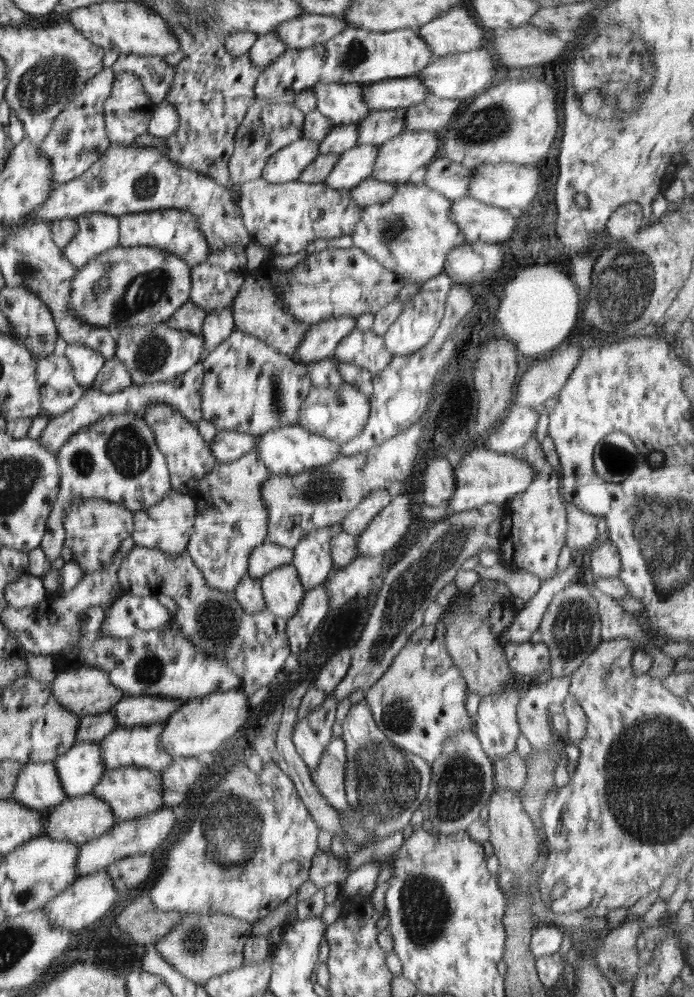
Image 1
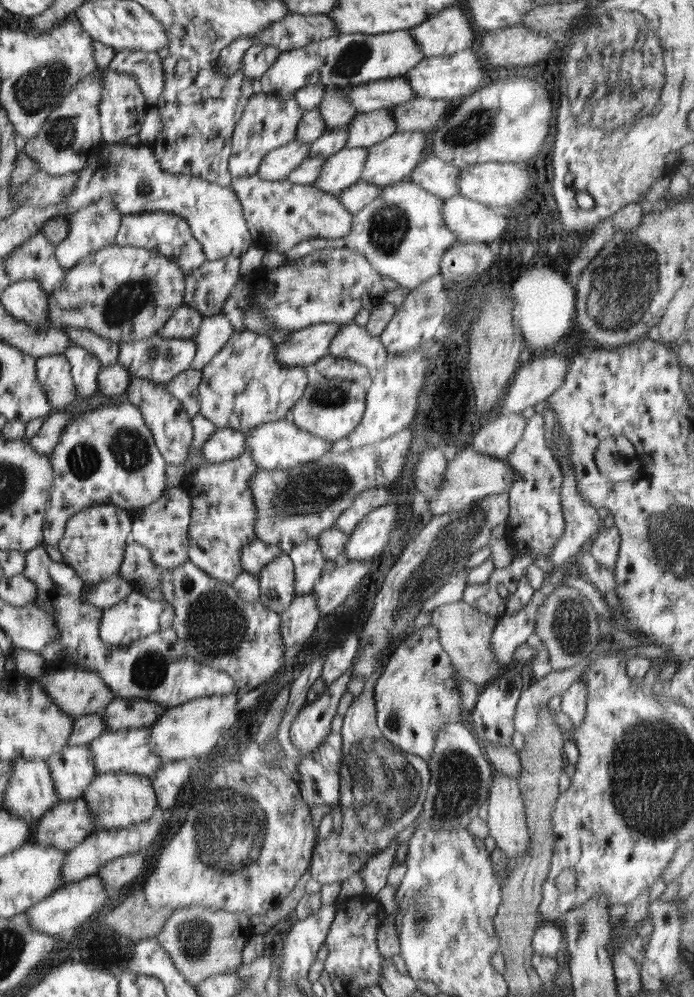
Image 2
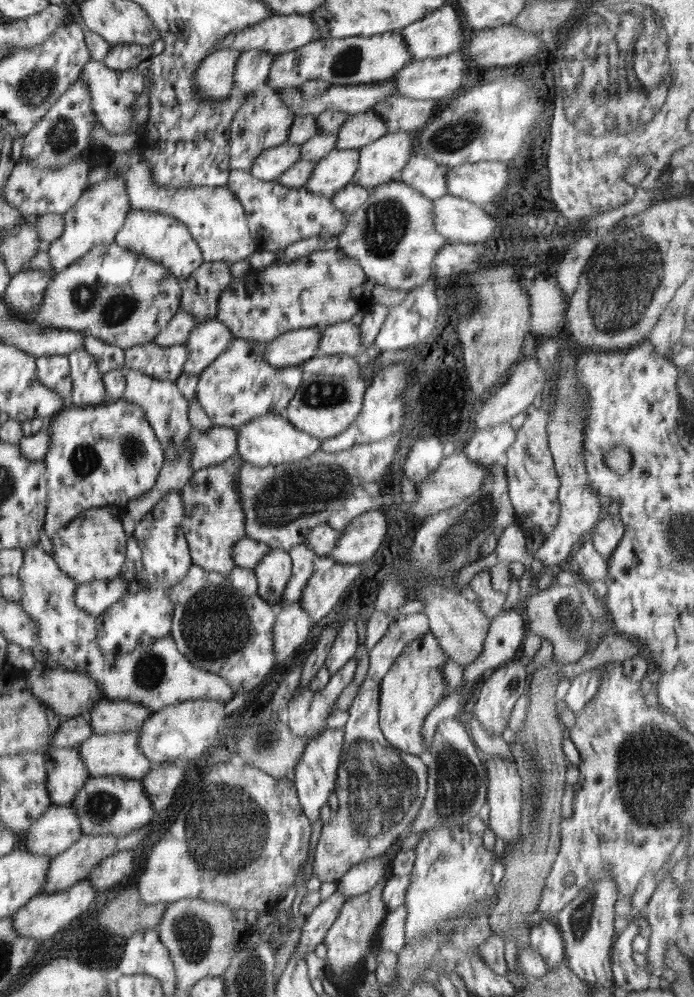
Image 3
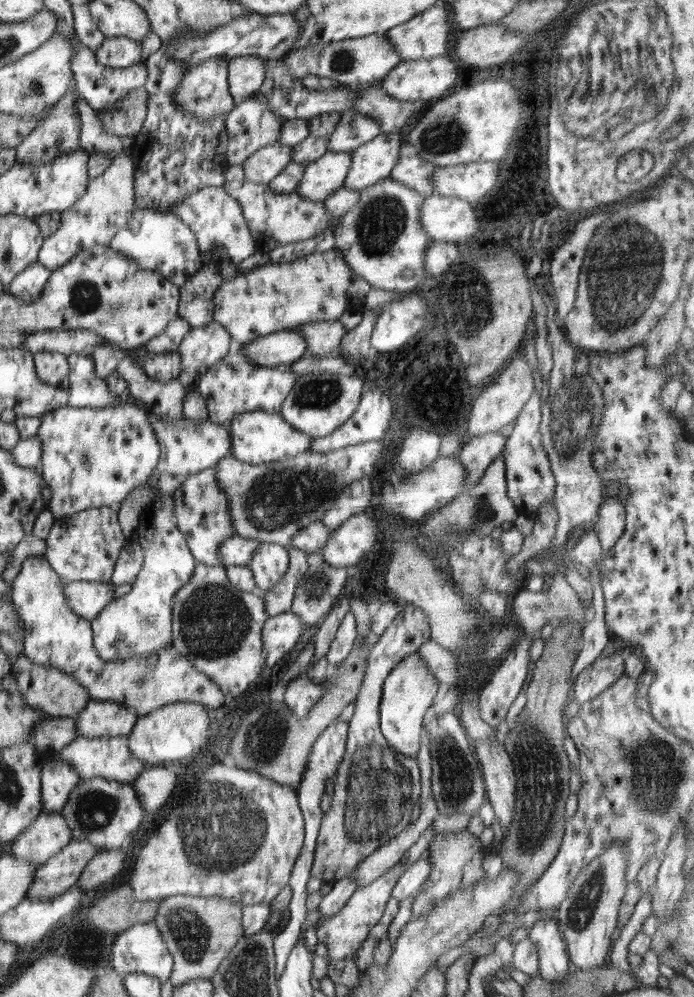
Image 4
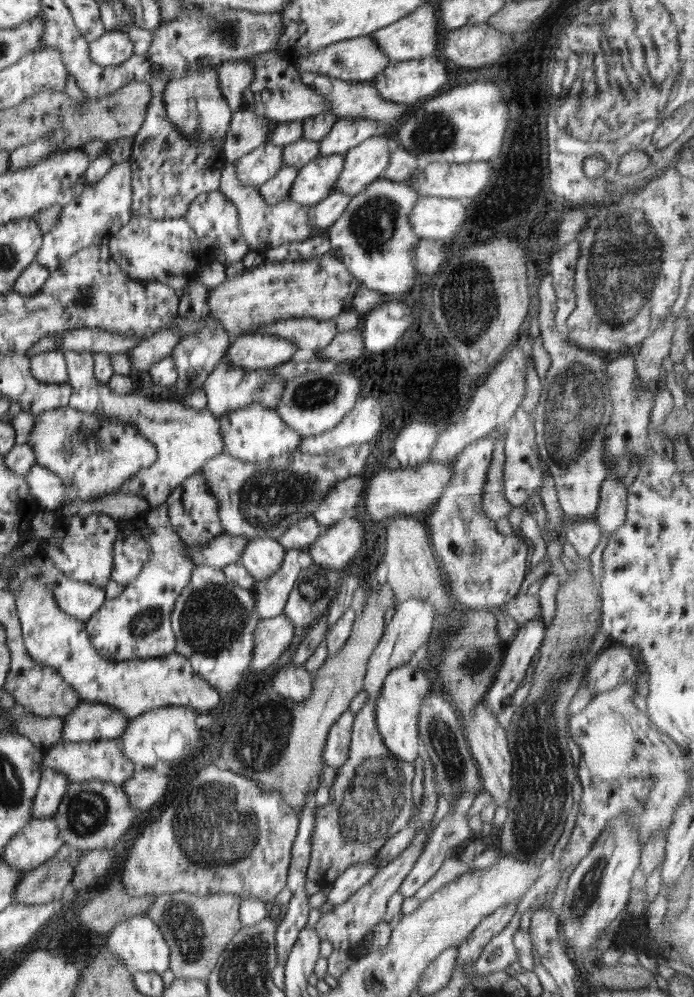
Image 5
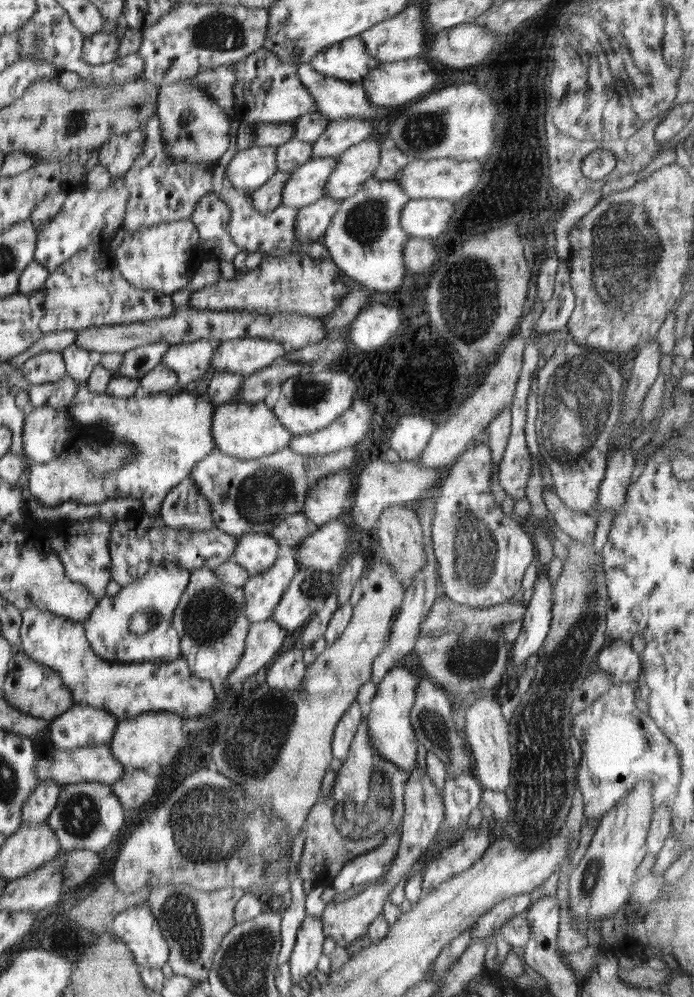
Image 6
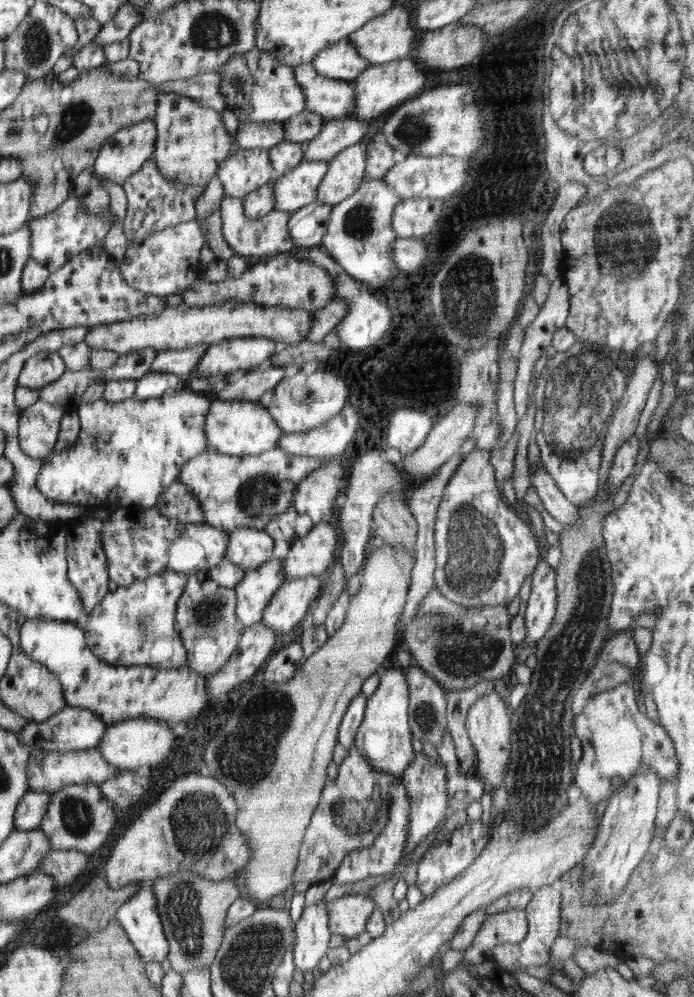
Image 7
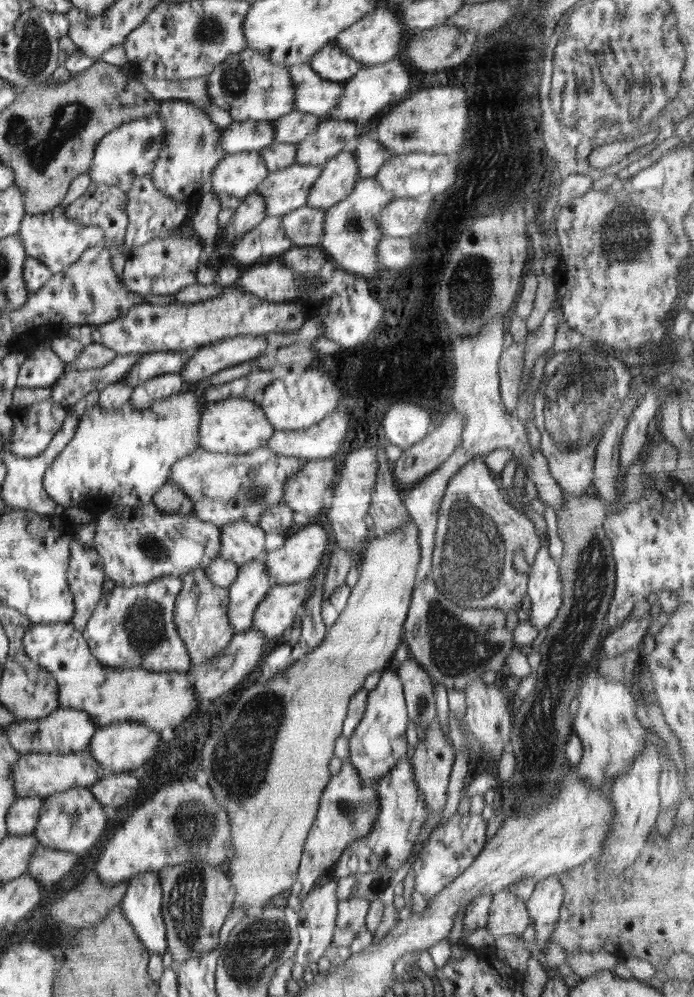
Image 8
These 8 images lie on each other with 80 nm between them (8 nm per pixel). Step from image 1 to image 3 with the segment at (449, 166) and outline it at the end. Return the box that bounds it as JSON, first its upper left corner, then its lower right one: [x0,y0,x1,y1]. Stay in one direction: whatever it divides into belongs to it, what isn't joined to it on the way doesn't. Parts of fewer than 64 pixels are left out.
[398,152,449,199]

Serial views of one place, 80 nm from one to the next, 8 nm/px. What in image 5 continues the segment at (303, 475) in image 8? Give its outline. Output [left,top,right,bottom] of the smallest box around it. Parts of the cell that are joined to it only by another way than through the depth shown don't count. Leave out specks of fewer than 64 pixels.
[312,475,365,527]

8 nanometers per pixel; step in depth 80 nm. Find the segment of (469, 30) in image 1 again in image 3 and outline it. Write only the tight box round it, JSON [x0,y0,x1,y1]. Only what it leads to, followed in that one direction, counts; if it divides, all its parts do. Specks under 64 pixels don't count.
[400,4,466,60]

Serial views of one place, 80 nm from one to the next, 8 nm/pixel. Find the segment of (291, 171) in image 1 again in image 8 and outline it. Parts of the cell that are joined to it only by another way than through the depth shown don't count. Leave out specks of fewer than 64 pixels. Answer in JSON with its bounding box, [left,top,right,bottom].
[212,151,269,210]

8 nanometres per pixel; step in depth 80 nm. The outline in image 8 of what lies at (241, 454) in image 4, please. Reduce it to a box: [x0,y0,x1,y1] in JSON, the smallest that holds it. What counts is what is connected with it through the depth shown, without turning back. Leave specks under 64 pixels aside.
[199,398,274,454]

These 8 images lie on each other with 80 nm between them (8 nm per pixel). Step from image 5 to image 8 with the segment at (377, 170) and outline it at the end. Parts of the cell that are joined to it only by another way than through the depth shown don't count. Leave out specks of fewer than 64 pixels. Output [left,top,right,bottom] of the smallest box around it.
[307,148,360,211]

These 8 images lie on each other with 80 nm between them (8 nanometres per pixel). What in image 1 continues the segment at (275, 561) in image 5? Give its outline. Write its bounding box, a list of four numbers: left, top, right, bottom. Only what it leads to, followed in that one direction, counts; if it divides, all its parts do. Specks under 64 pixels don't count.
[261,564,305,619]

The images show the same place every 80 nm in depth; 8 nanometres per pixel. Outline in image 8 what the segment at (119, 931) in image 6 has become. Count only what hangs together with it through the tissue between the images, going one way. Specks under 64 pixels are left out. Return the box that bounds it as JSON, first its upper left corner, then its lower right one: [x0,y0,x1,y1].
[120,872,167,955]

